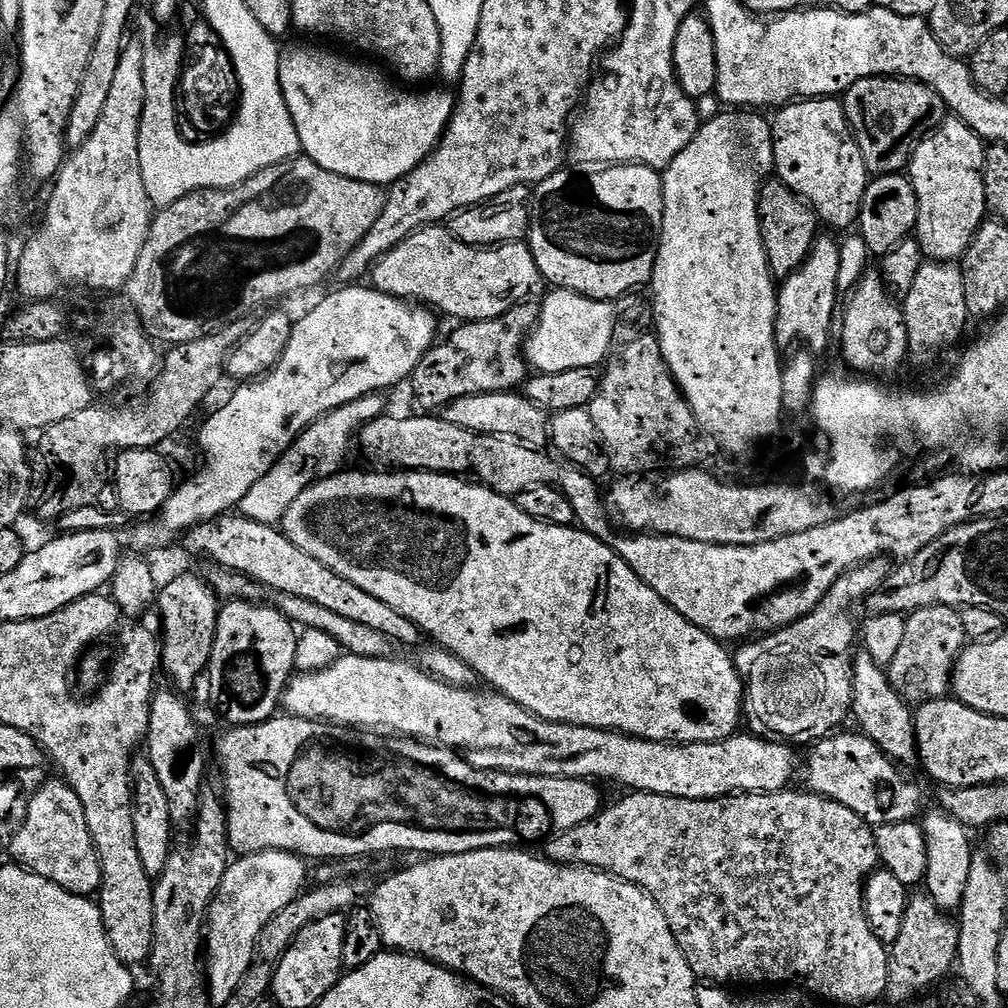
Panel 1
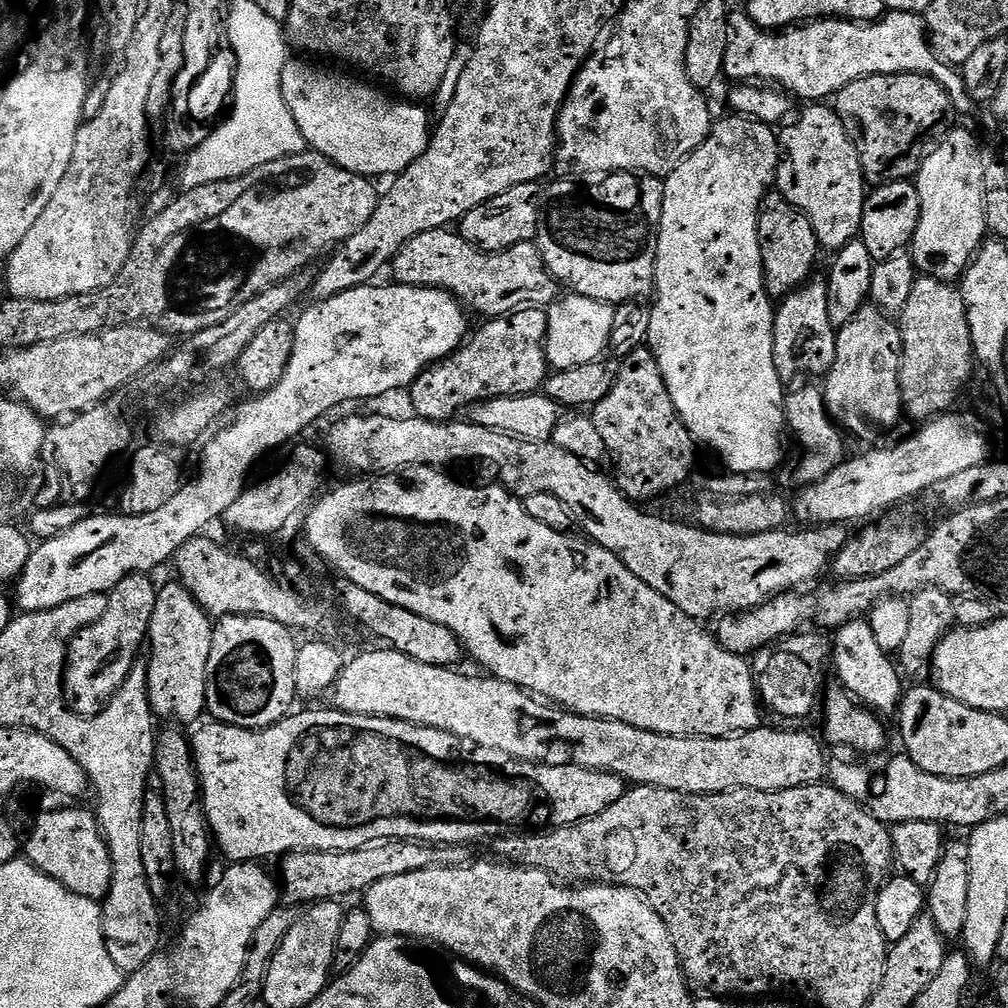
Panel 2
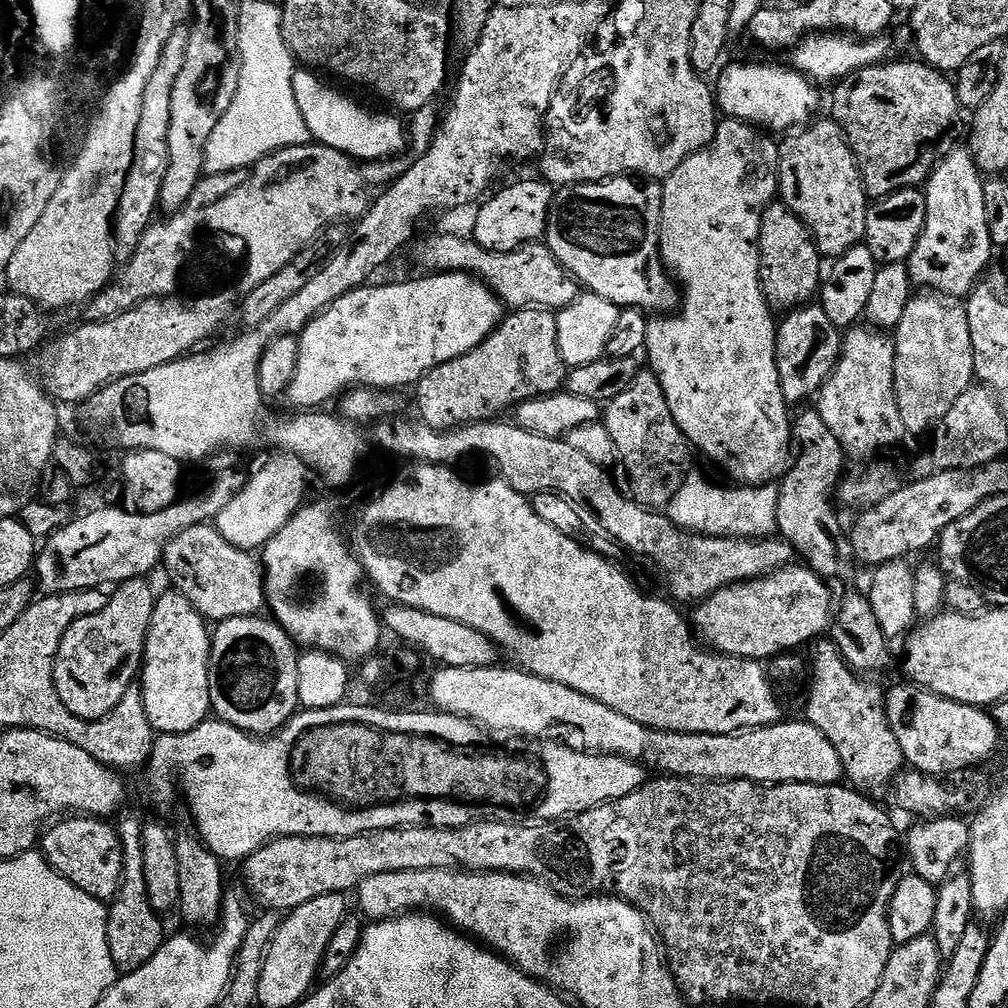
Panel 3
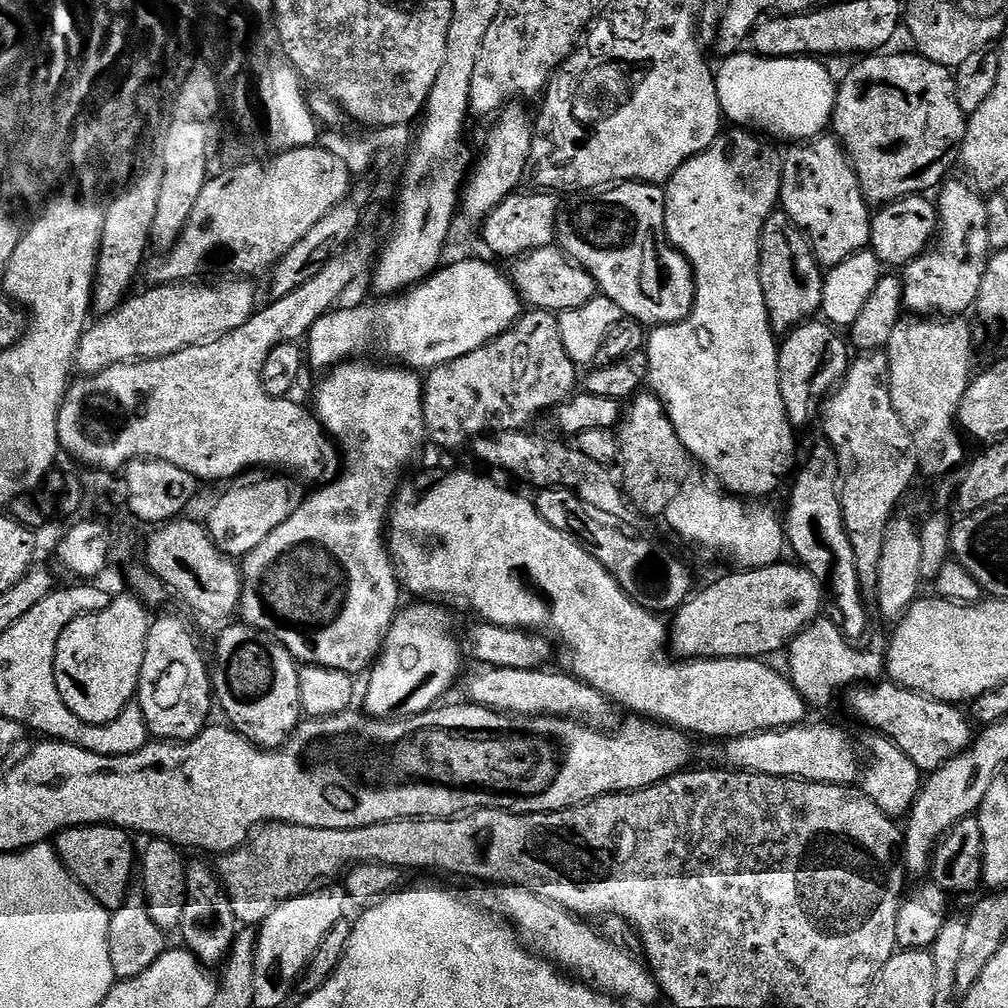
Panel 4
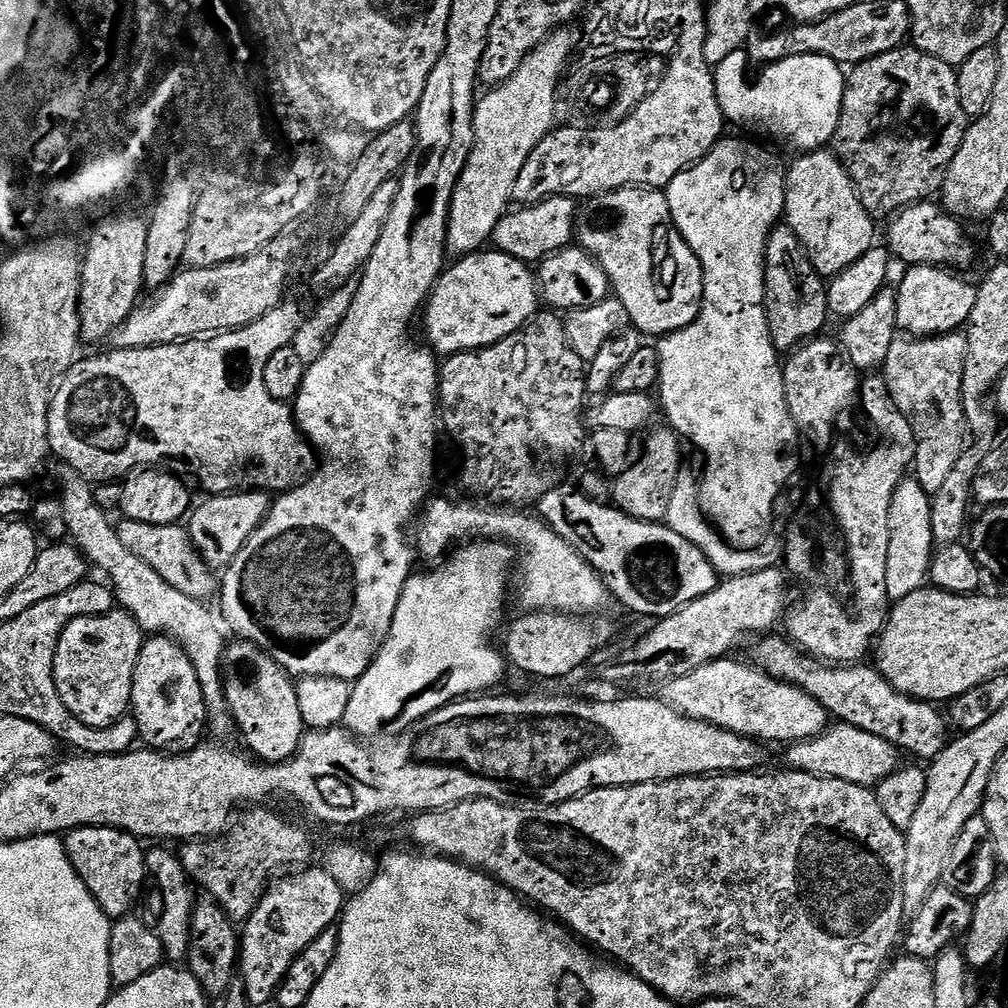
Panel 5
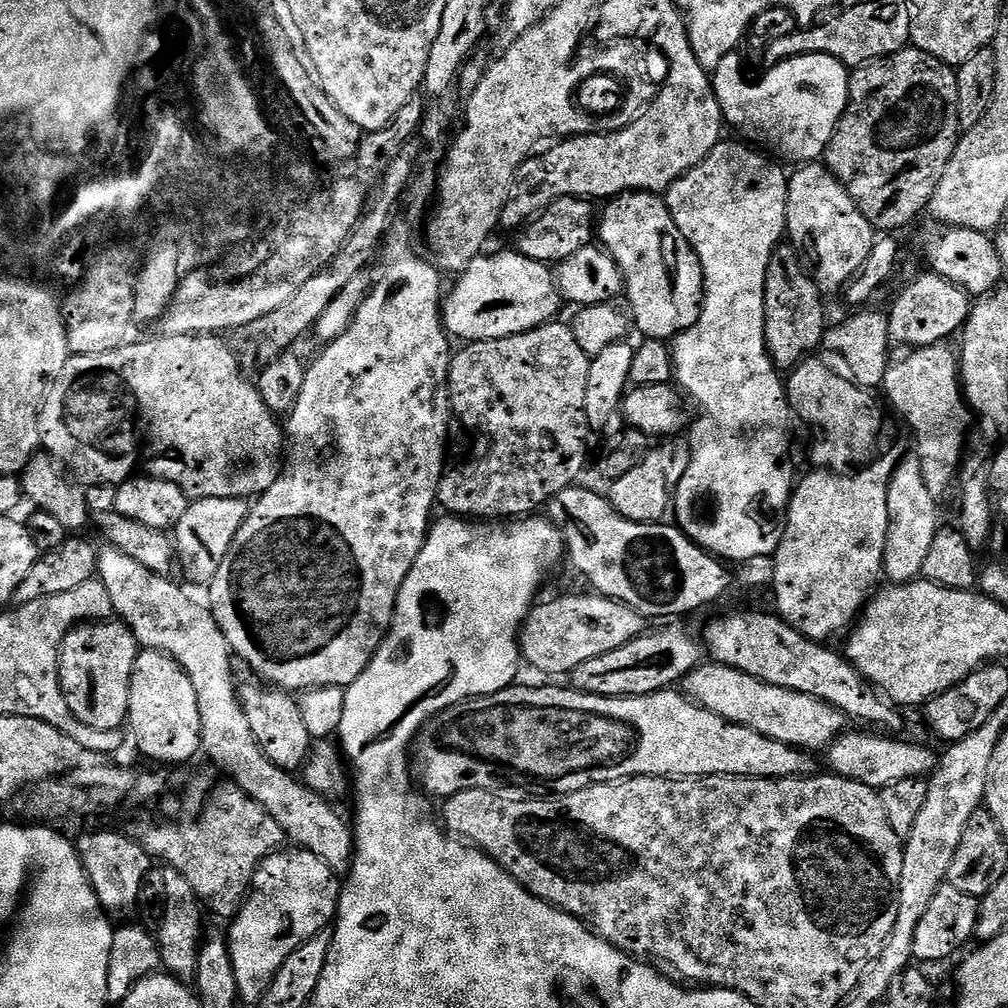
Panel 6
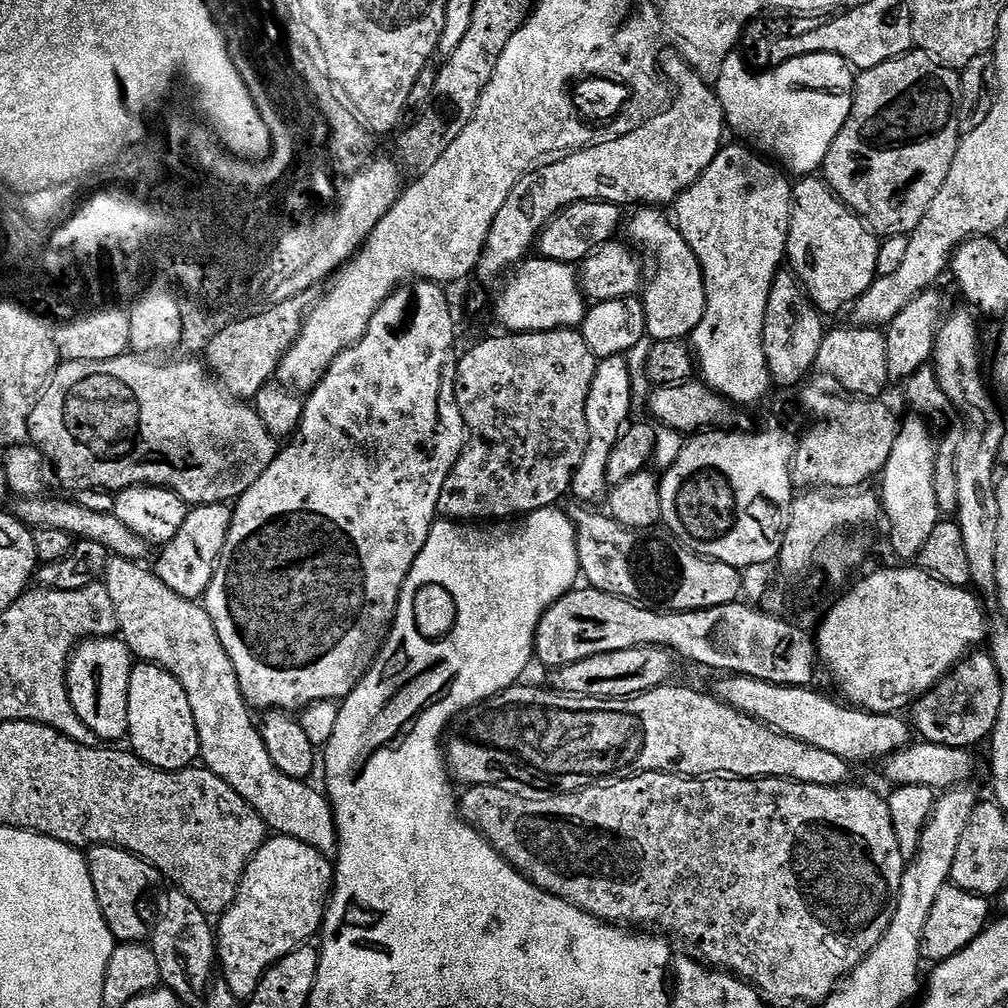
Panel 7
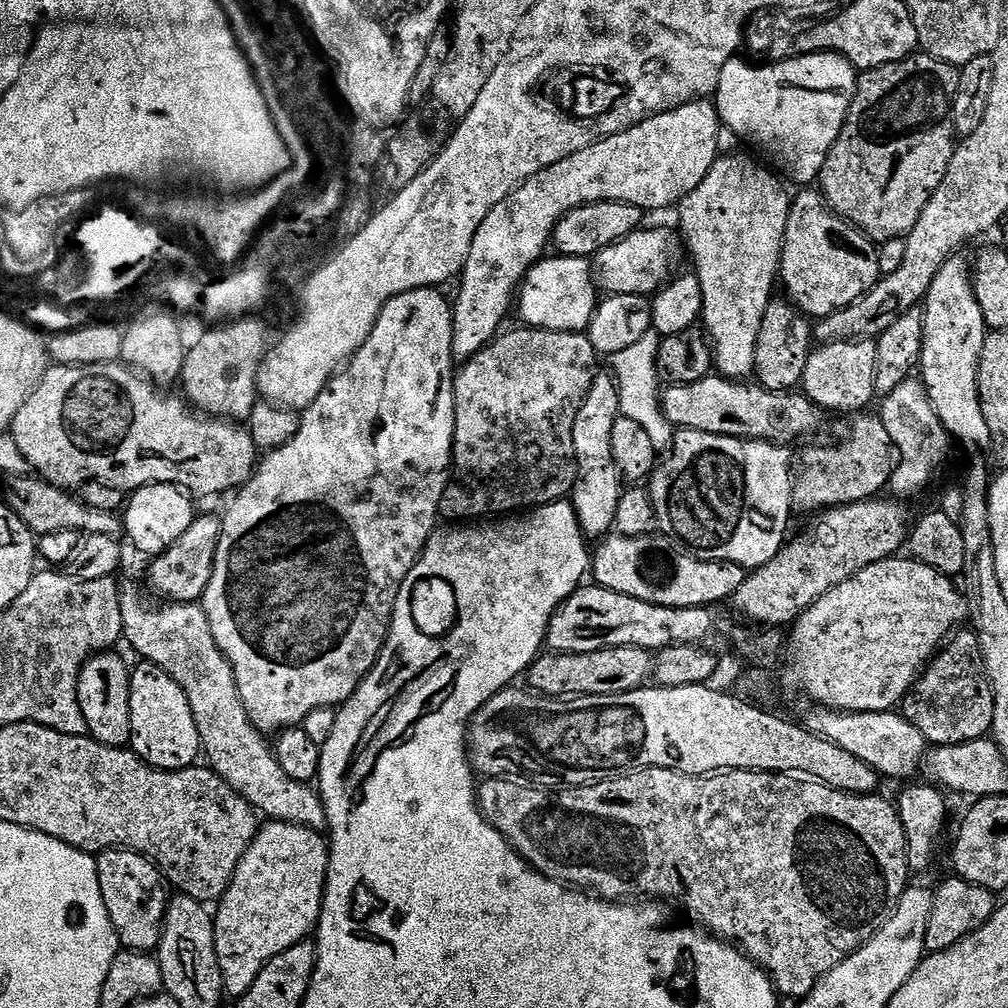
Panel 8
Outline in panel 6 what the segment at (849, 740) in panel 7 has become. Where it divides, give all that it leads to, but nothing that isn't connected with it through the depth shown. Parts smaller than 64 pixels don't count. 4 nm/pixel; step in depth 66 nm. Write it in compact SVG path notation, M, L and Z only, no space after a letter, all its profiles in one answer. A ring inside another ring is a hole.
M708 662L695 668L690 675L684 677L682 688L693 704L698 704L701 708L726 718L732 724L741 724L766 738L774 738L778 742L788 744L791 748L807 750L812 754L816 754L819 748L820 751L828 749L846 732L846 726L844 726L844 724L846 725L846 717L826 702L822 702L810 694L798 694L794 690L786 690L782 686L770 686L742 670L727 668L725 664Z

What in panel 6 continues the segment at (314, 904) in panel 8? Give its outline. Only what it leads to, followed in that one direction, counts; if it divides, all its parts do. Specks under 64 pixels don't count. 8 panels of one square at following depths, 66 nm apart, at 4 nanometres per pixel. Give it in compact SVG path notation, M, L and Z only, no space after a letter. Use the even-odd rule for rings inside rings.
M277 850L260 863L260 868L252 879L248 899L240 908L236 919L227 925L226 935L230 946L230 962L234 962L234 978L238 982L238 994L246 1005L259 1005L266 994L276 971L310 938L325 931L336 919L336 904L340 901L341 881L334 878L332 868L314 854L303 850L284 852Z

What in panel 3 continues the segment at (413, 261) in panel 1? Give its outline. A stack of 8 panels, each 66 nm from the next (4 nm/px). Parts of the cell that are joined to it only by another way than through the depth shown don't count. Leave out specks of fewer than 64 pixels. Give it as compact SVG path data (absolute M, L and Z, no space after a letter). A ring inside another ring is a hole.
M428 236L425 240L417 239L411 249L412 256L416 259L416 264L428 274L438 272L464 272L469 276L483 280L493 294L496 295L500 303L512 310L521 308L546 308L549 310L559 310L570 306L576 301L577 296L581 295L581 285L577 284L576 279L566 271L554 258L554 254L549 250L547 243L537 242L534 244L524 244L513 252L487 252L482 246L478 246L475 240L460 236Z

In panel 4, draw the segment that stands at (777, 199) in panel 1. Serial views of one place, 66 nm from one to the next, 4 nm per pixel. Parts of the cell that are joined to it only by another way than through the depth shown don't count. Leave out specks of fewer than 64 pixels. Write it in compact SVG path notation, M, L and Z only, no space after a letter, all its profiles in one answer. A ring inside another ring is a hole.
M783 210L766 218L760 235L760 281L773 333L787 334L821 315L824 272L808 235Z

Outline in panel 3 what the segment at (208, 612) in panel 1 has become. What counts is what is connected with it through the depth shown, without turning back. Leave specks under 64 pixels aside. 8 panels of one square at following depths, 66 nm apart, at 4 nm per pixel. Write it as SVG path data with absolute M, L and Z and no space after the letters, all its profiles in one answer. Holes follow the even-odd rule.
M168 590L165 596L161 595L157 599L154 606L154 614L150 618L150 630L148 637L144 643L144 663L141 667L138 677L138 691L142 694L142 702L146 706L146 718L150 718L150 726L153 733L163 734L166 736L181 736L190 730L194 730L194 726L198 726L203 720L209 719L212 712L212 703L210 702L210 678L208 677L208 659L212 653L212 638L210 635L209 625L206 623L203 616L198 610L194 610L194 606L189 602L181 592Z

